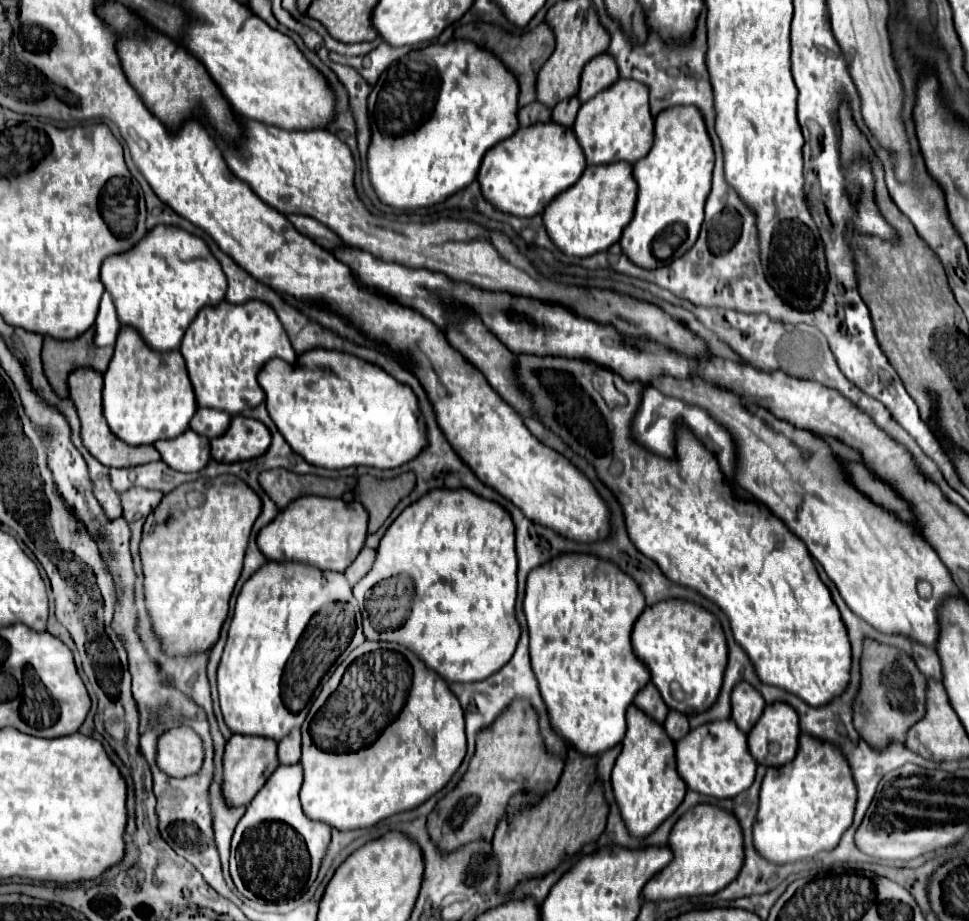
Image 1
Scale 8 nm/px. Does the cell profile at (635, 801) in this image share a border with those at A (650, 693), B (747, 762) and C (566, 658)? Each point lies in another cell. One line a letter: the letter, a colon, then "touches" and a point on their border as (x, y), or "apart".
A: touches (647, 714)
B: touches (677, 769)
C: touches (626, 722)

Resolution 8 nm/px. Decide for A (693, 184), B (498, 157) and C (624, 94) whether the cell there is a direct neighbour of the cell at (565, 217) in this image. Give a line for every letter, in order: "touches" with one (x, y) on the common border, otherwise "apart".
A: touches (635, 202)
B: touches (565, 189)
C: touches (610, 164)

